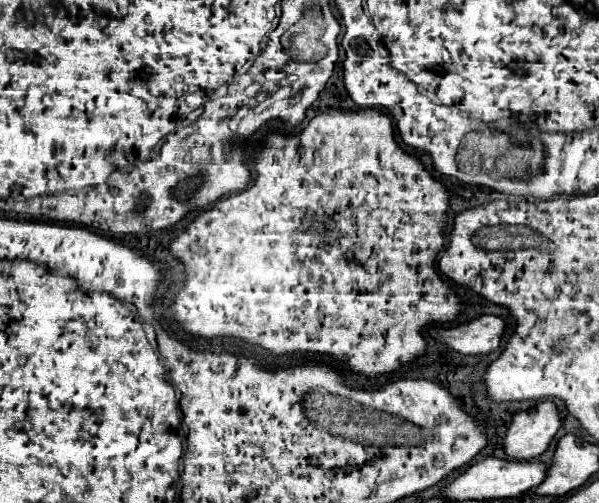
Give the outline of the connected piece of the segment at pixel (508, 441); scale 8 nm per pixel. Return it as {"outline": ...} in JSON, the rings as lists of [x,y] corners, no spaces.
{"outline":[[[545,400],[531,410],[517,412],[503,438],[503,452],[513,460],[531,460],[543,454],[561,428],[559,412],[553,402]]]}

